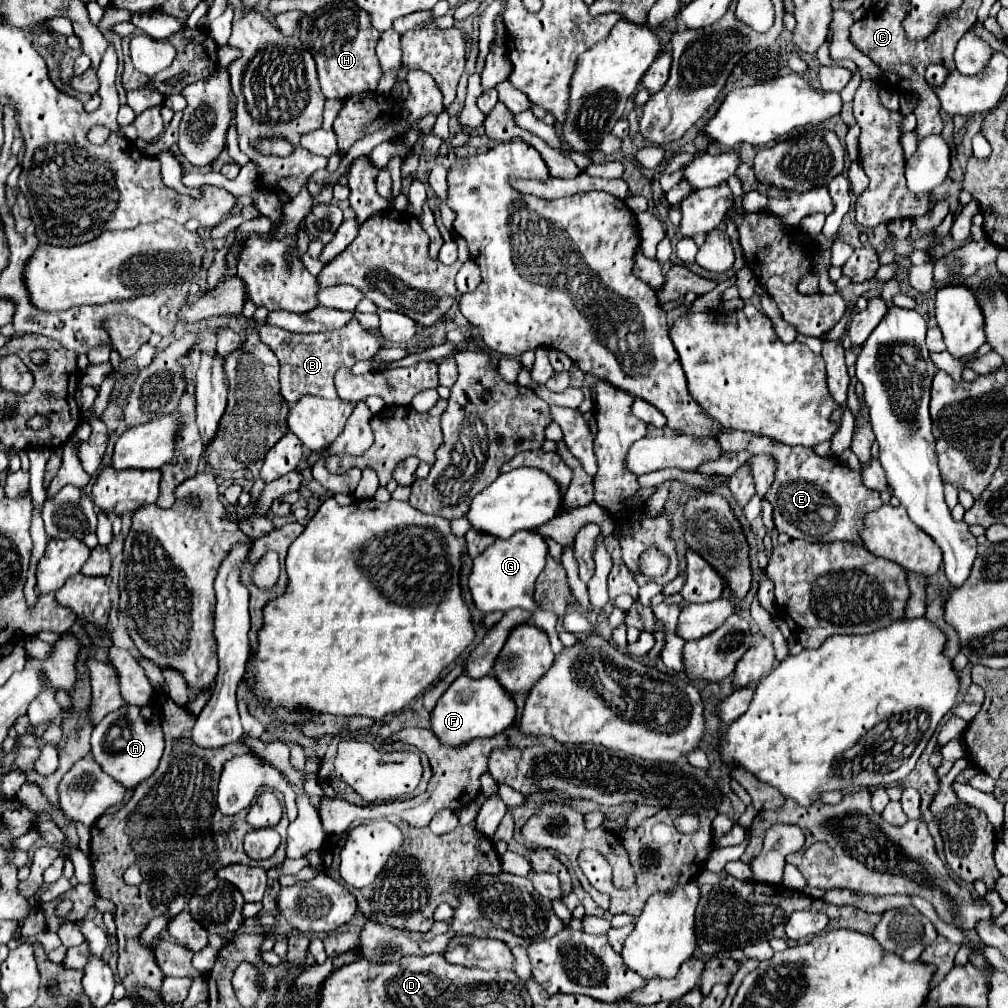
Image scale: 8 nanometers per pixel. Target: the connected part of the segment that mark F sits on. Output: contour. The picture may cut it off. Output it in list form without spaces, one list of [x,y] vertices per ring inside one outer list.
[[[462,675],[448,687],[432,711],[432,733],[450,747],[466,743],[474,737],[492,737],[514,723],[516,703],[510,693],[502,689],[494,675],[482,679],[464,679]]]

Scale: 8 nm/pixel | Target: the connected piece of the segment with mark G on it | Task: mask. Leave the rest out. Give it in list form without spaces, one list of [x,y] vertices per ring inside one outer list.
[[[518,531],[514,537],[506,541],[496,539],[494,545],[486,547],[486,551],[474,559],[474,567],[470,573],[470,591],[476,607],[484,613],[510,611],[514,607],[530,611],[533,623],[547,633],[551,648],[557,655],[564,649],[556,630],[558,617],[554,612],[536,609],[536,603],[532,599],[536,577],[544,571],[546,565],[546,555],[548,555],[548,543],[536,531]]]

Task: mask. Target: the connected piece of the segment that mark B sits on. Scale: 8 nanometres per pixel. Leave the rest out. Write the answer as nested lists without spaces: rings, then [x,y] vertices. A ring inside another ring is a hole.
[[[358,321],[350,323],[342,331],[326,331],[326,333],[290,333],[278,329],[274,325],[262,325],[260,339],[270,347],[270,351],[280,361],[279,382],[282,397],[288,403],[298,403],[304,395],[318,395],[324,399],[336,399],[334,389],[334,373],[344,363],[356,363],[360,359],[370,359],[378,351],[378,339],[374,333],[360,327]]]

